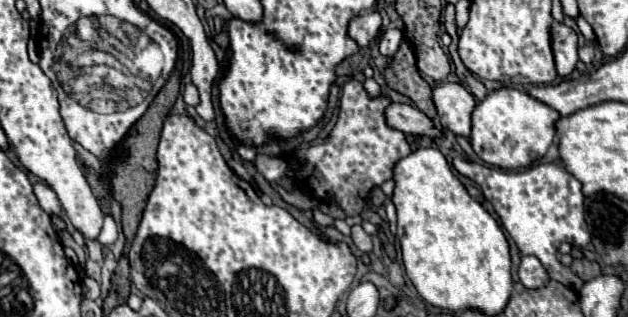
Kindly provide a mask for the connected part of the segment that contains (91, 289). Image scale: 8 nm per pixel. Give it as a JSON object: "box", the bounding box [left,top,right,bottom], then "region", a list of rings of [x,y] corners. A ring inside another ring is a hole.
{"box":[83,277,99,299],"region":[[[85,277],[83,279],[83,295],[87,299],[97,299],[99,297],[99,283],[95,279],[91,279],[91,277]]]}

